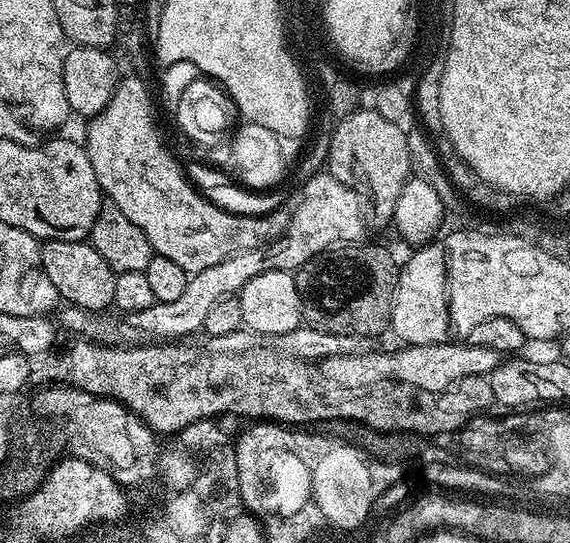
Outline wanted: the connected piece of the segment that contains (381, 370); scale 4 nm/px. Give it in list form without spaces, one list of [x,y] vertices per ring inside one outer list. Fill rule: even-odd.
[[[449,343],[447,345],[404,345],[396,347],[393,353],[344,353],[332,362],[324,359],[319,362],[318,369],[330,371],[340,381],[353,387],[379,381],[397,381],[412,385],[415,389],[424,390],[430,394],[440,393],[458,379],[467,377],[483,377],[492,372],[500,364],[502,357],[495,349],[478,347],[467,343]]]

